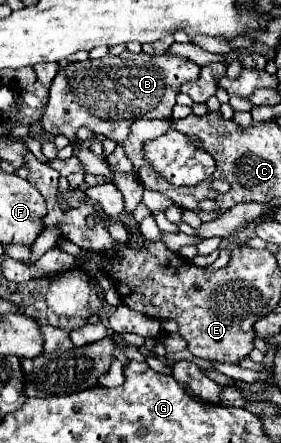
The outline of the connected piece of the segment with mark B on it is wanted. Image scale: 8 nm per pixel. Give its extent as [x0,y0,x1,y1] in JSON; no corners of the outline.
[41,52,201,142]

